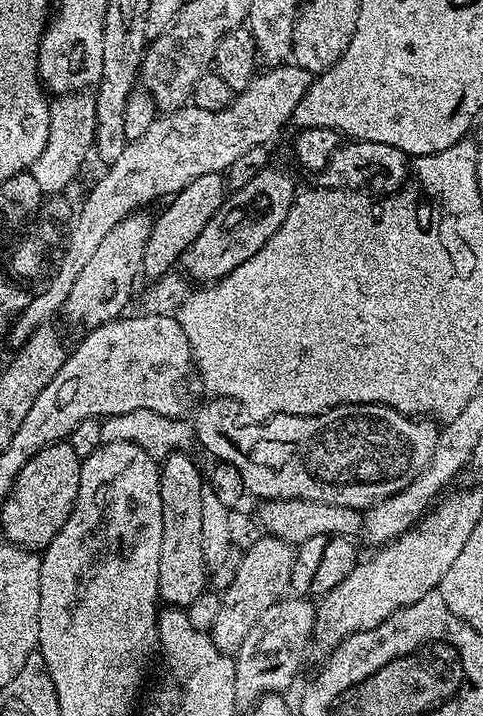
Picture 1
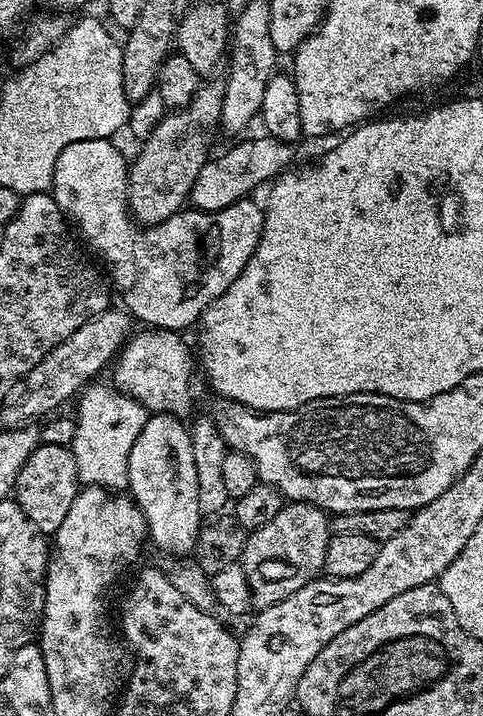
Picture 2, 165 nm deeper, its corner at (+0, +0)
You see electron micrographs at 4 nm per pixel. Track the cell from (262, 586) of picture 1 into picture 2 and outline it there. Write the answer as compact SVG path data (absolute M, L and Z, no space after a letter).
M304 501L285 503L278 514L245 539L240 563L250 586L255 609L269 608L315 579L328 557L331 521L324 509Z

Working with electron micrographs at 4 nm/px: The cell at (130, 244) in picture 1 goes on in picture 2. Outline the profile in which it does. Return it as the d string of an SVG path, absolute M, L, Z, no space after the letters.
M208 78L201 83L192 101L184 108L169 111L152 128L144 140L136 161L128 169L128 209L132 219L139 225L166 222L175 212L189 203L194 178L198 170L210 159L208 132L220 119L224 80Z

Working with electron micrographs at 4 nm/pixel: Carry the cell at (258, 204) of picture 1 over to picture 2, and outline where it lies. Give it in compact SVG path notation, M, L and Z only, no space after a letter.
M83 139L82 142L72 142L69 146L66 146L66 149L62 150L62 153L58 156L58 161L55 162L54 178L52 179L52 187L50 189L51 195L58 202L58 206L64 212L65 217L74 223L75 229L77 226L93 250L106 262L113 280L111 280L111 283L114 288L116 286L122 298L123 303L121 302L121 305L127 310L128 314L137 321L142 320L146 323L143 325L156 330L183 331L185 330L184 328L190 327L195 320L197 323L203 317L204 311L232 285L234 278L238 278L238 274L242 274L246 262L250 262L250 258L254 254L262 234L264 208L261 205L256 205L255 199L245 198L217 212L181 210L171 215L166 222L153 225L139 225L132 219L131 212L128 209L128 169L130 166L127 158L125 160L123 154L112 143L114 142L111 139Z

